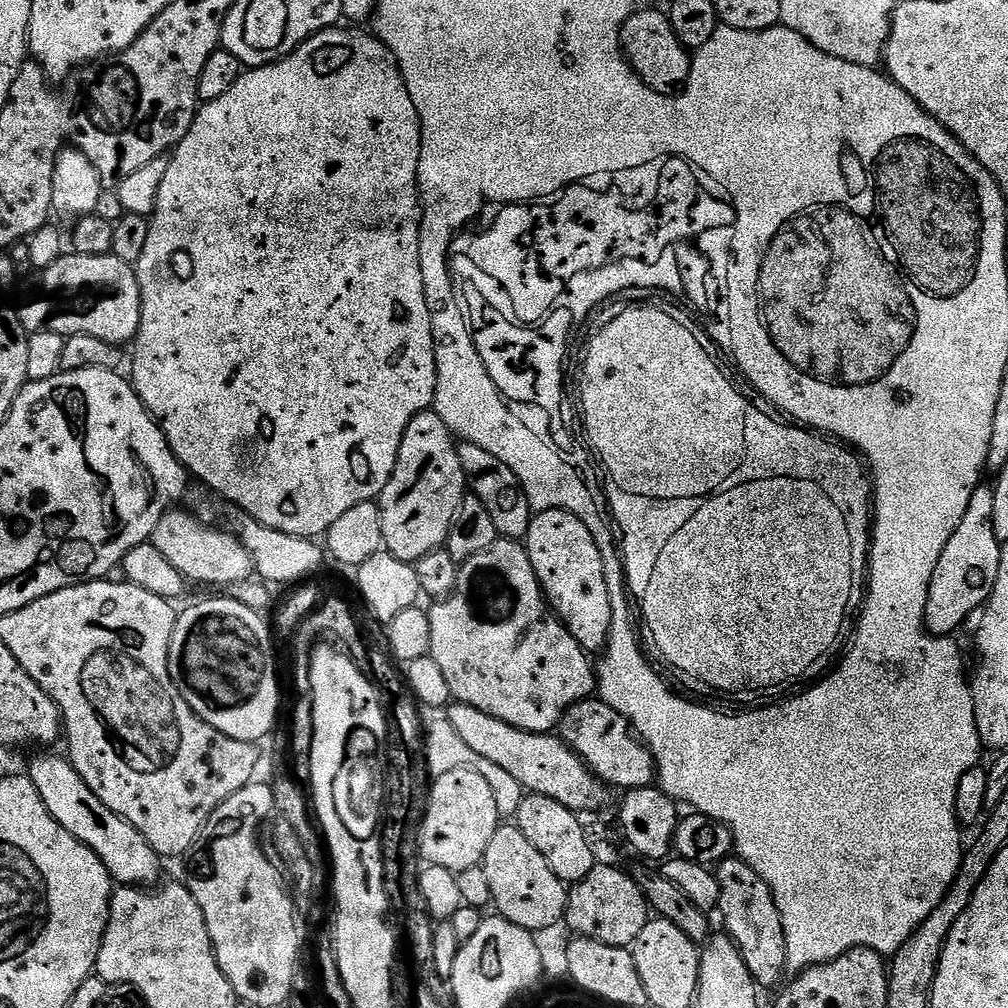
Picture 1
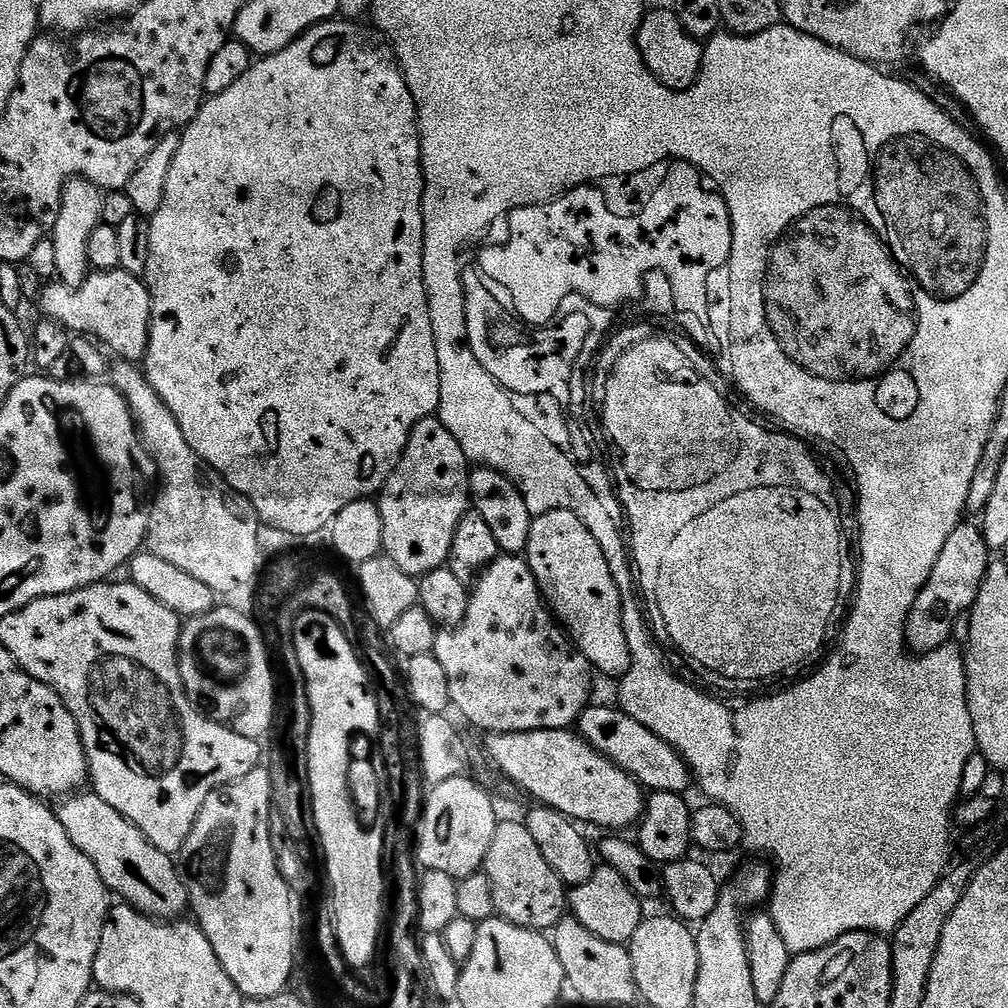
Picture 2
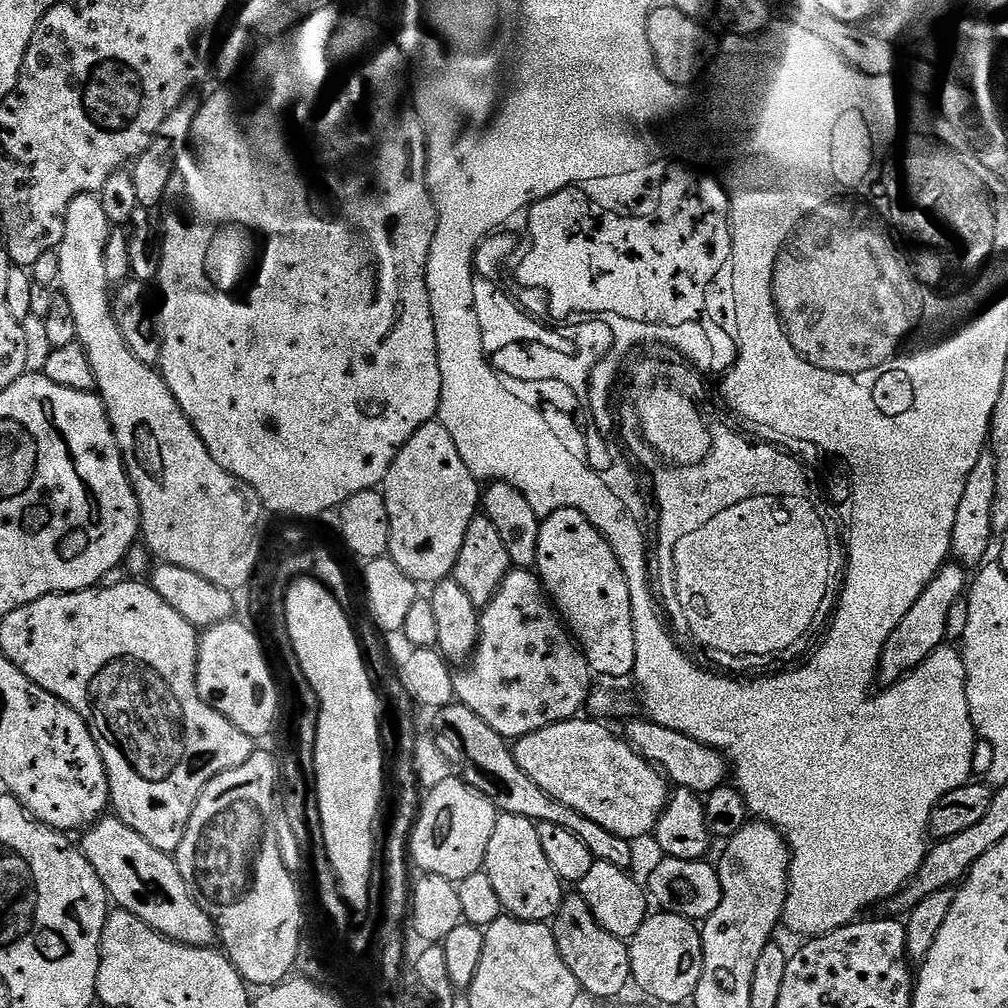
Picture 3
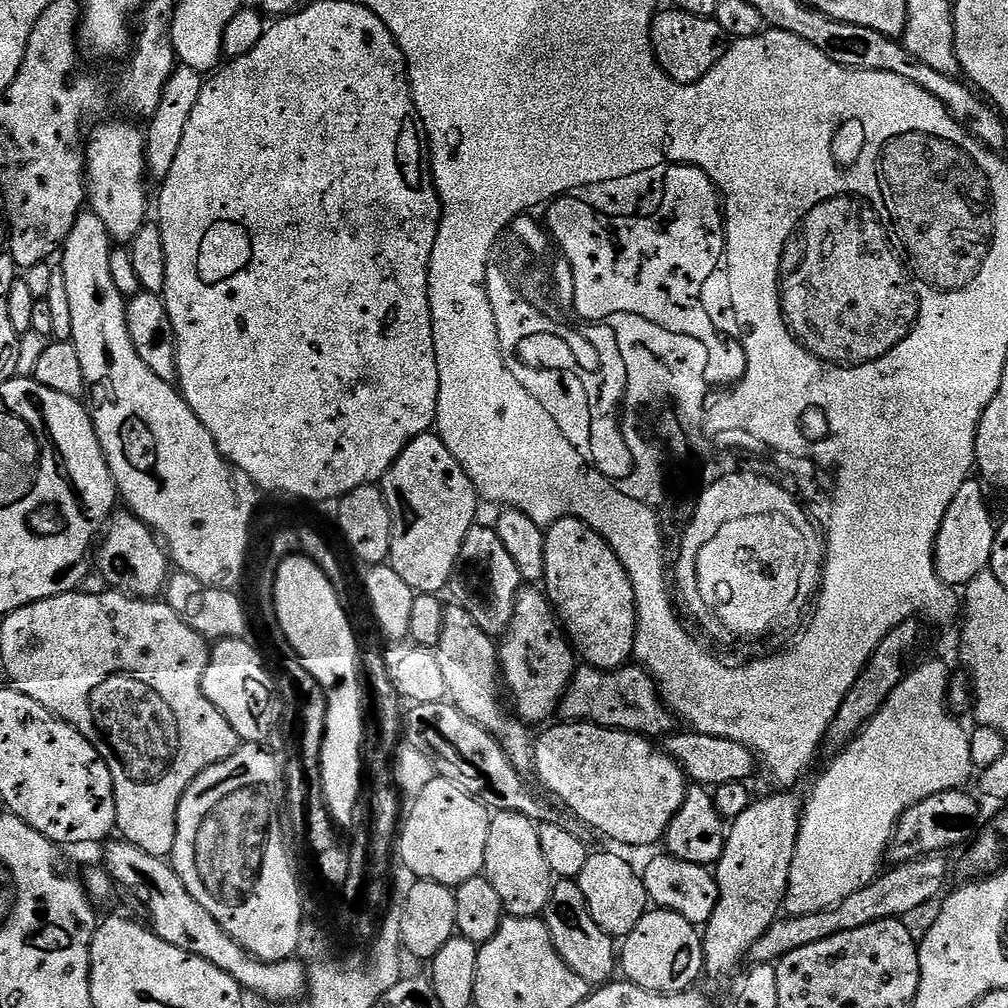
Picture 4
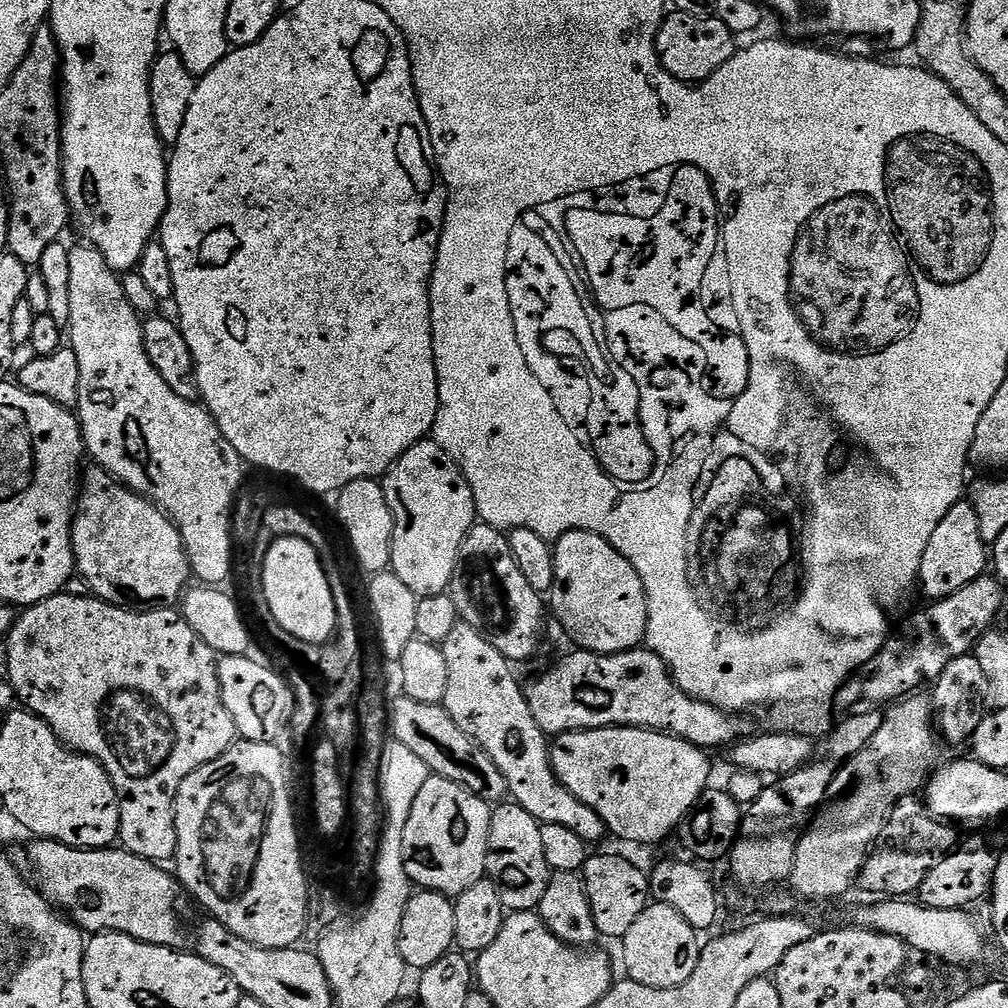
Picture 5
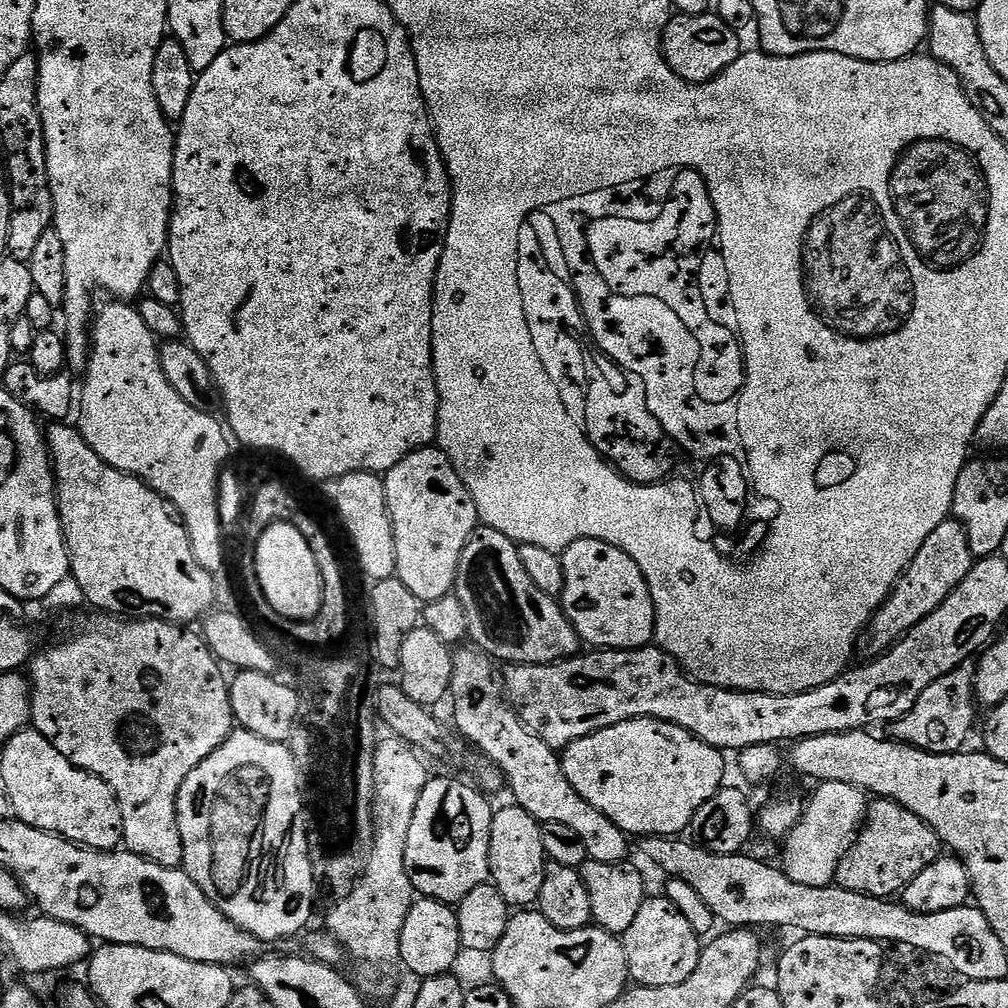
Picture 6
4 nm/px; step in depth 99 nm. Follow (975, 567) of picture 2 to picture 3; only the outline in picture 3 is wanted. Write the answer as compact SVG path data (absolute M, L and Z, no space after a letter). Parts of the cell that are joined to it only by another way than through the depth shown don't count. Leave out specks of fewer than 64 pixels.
M946 562L938 570L938 574L922 590L918 602L906 610L906 618L895 621L892 633L888 636L888 641L883 641L880 648L880 663L878 665L878 680L882 685L899 685L908 673L914 671L930 654L934 654L945 643L948 636L948 619L952 616L952 607L956 603L961 603L966 589L970 583L969 573L964 573L965 569L956 562Z

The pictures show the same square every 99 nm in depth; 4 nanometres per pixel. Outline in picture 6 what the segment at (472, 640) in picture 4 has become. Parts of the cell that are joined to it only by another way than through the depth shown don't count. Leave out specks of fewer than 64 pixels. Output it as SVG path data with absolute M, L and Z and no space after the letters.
M460 646L455 649L452 657L452 686L450 689L450 701L452 700L452 716L456 719L455 731L465 736L474 747L480 748L480 752L484 758L499 768L500 773L504 776L504 783L507 791L512 791L515 807L526 810L535 820L539 820L541 824L549 824L550 822L558 822L562 826L571 826L578 834L578 838L582 838L582 843L586 846L589 860L594 862L610 862L611 864L623 864L629 859L628 843L630 837L618 826L614 826L614 822L610 822L610 818L606 818L606 814L602 814L602 810L594 810L594 806L590 806L590 802L586 802L586 798L582 798L582 794L578 794L578 790L574 790L574 786L570 786L570 778L566 778L564 773L564 761L558 755L557 749L546 746L546 742L542 742L542 738L538 733L532 732L522 722L519 712L512 707L511 703L506 699L506 689L501 673L498 671L497 661L493 660L487 652L480 651L475 646Z

